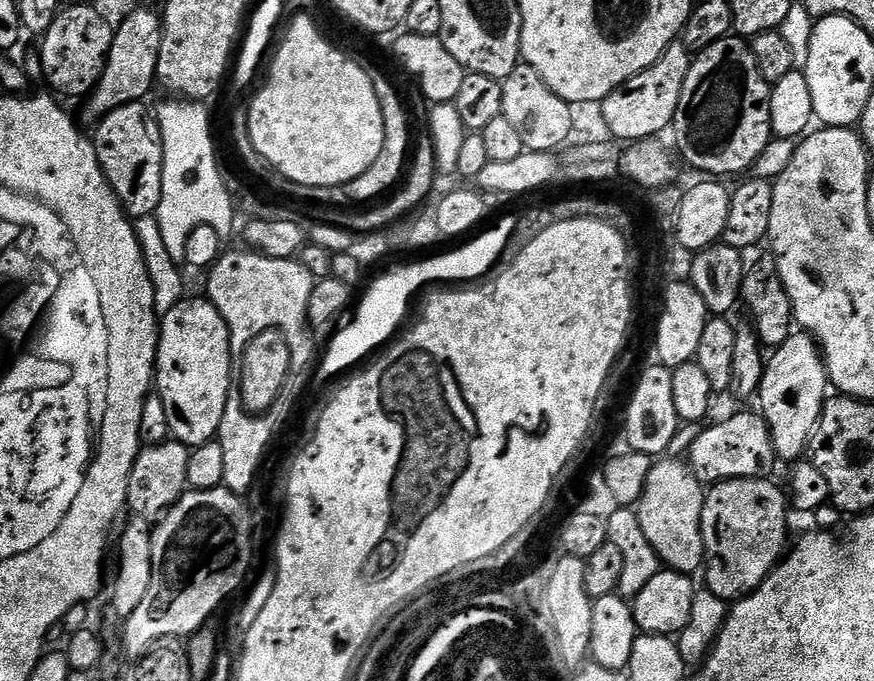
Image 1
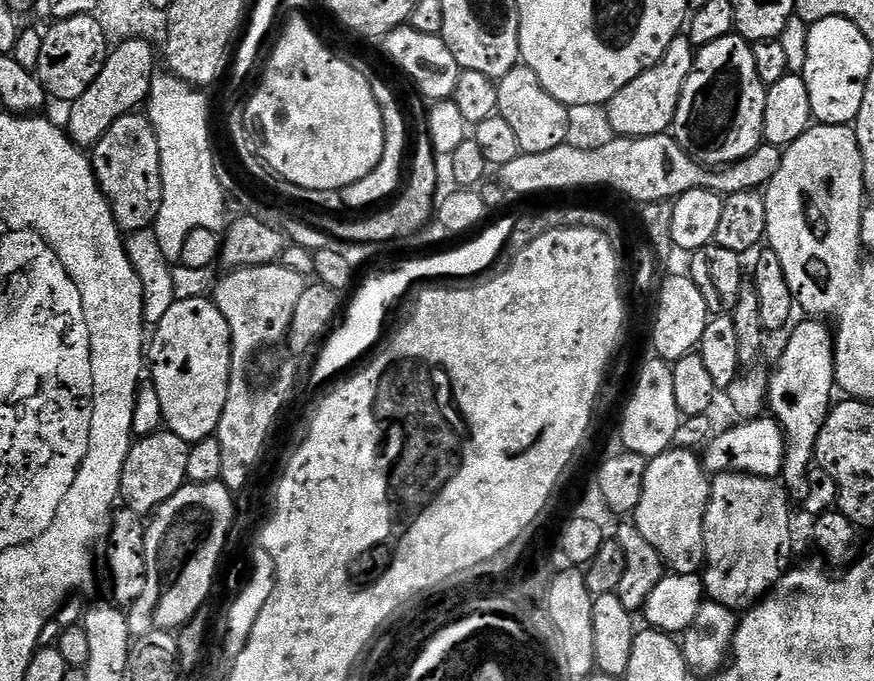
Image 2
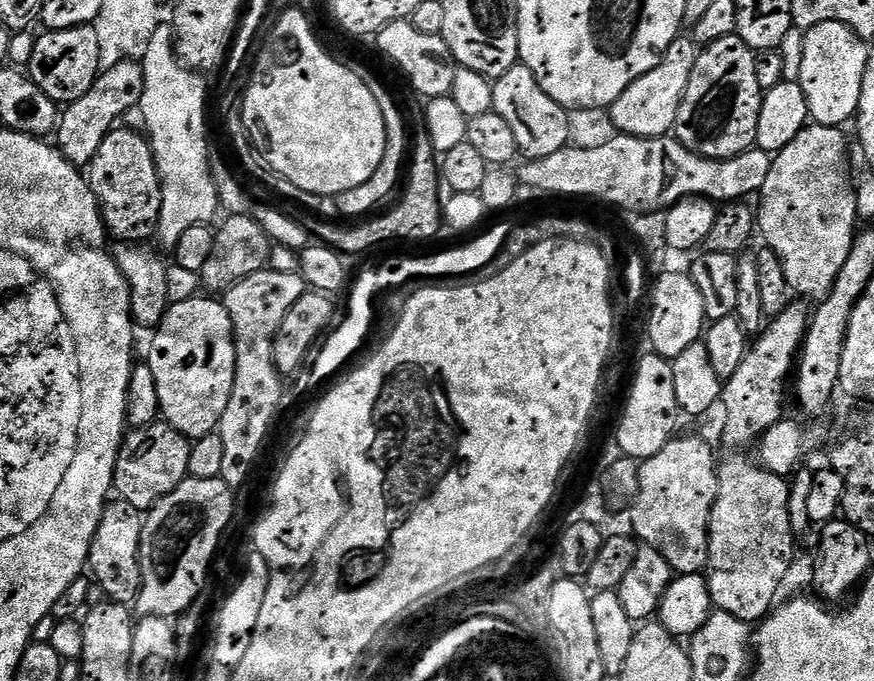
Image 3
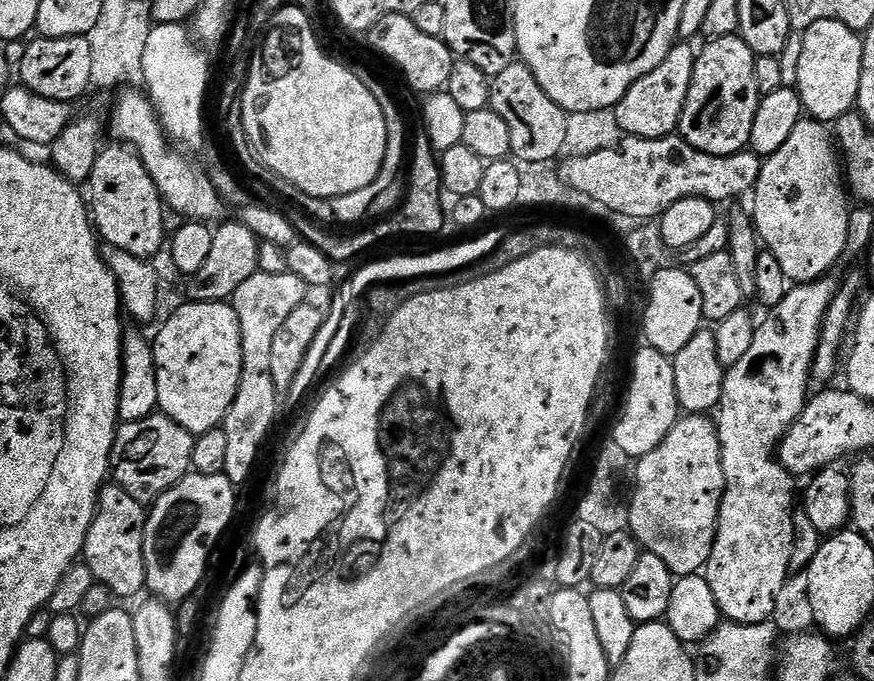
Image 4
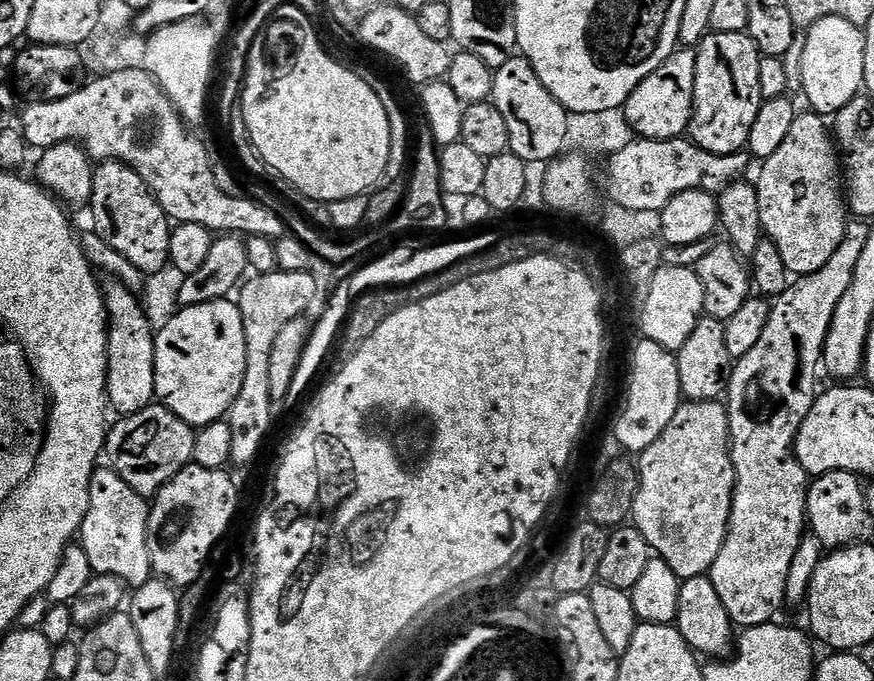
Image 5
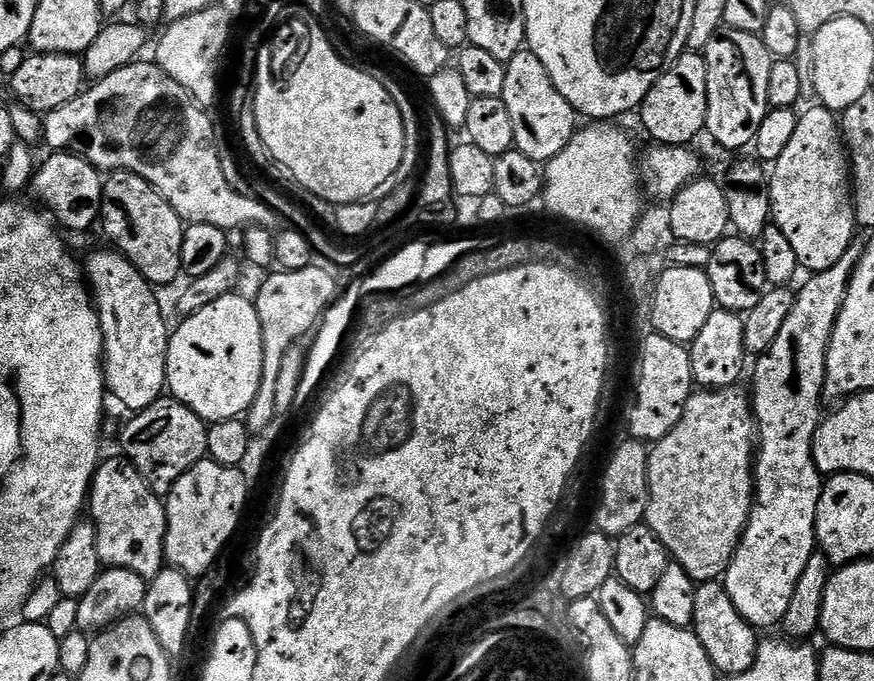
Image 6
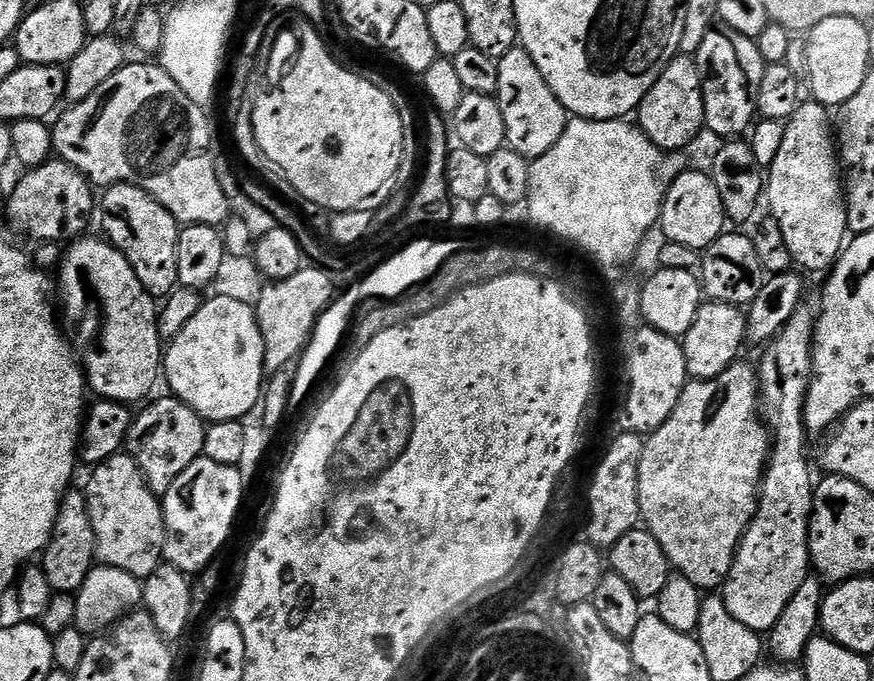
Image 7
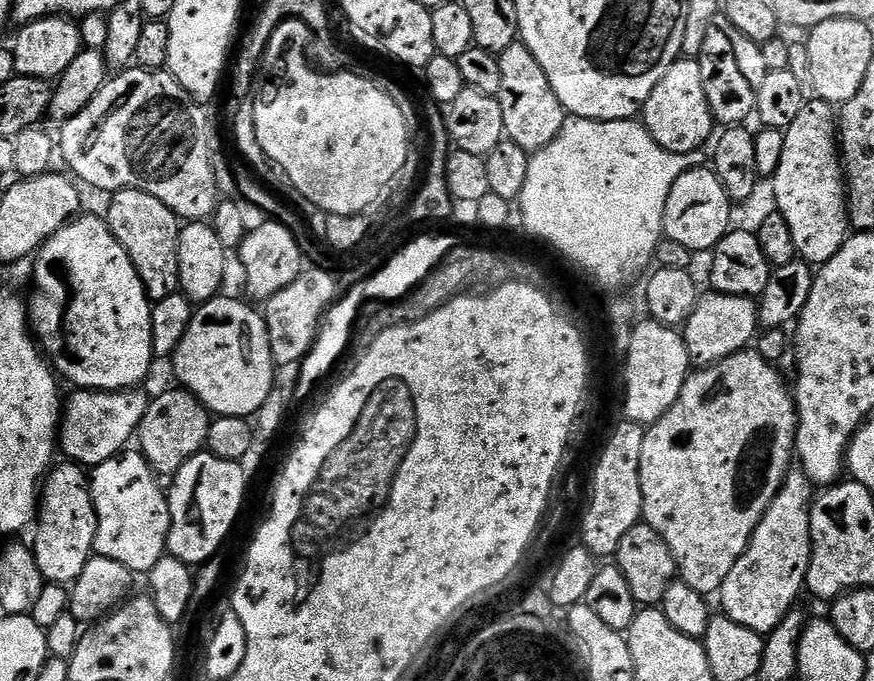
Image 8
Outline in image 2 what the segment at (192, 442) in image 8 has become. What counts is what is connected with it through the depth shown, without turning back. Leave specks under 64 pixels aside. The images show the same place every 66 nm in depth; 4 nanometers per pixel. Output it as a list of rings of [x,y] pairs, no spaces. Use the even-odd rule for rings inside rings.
[[[167,430],[139,437],[133,443],[122,470],[120,496],[126,507],[141,514],[151,514],[164,505],[179,488],[184,487],[188,479],[186,458],[189,447],[185,440],[178,438],[178,434]]]

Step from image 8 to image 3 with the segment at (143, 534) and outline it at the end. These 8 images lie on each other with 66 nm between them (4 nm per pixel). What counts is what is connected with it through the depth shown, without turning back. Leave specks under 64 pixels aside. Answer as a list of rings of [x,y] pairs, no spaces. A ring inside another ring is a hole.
[[[119,498],[105,503],[102,522],[98,522],[98,530],[90,546],[88,568],[90,576],[92,572],[91,579],[102,586],[109,601],[131,605],[140,595],[140,543],[143,529],[144,516],[141,509]]]

